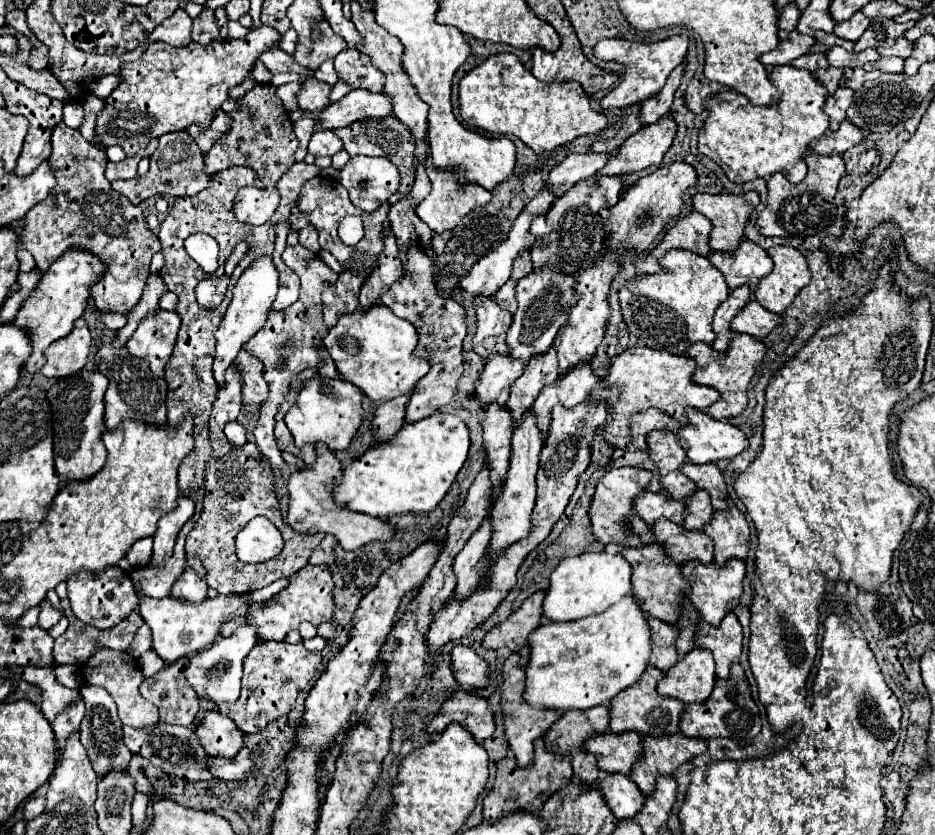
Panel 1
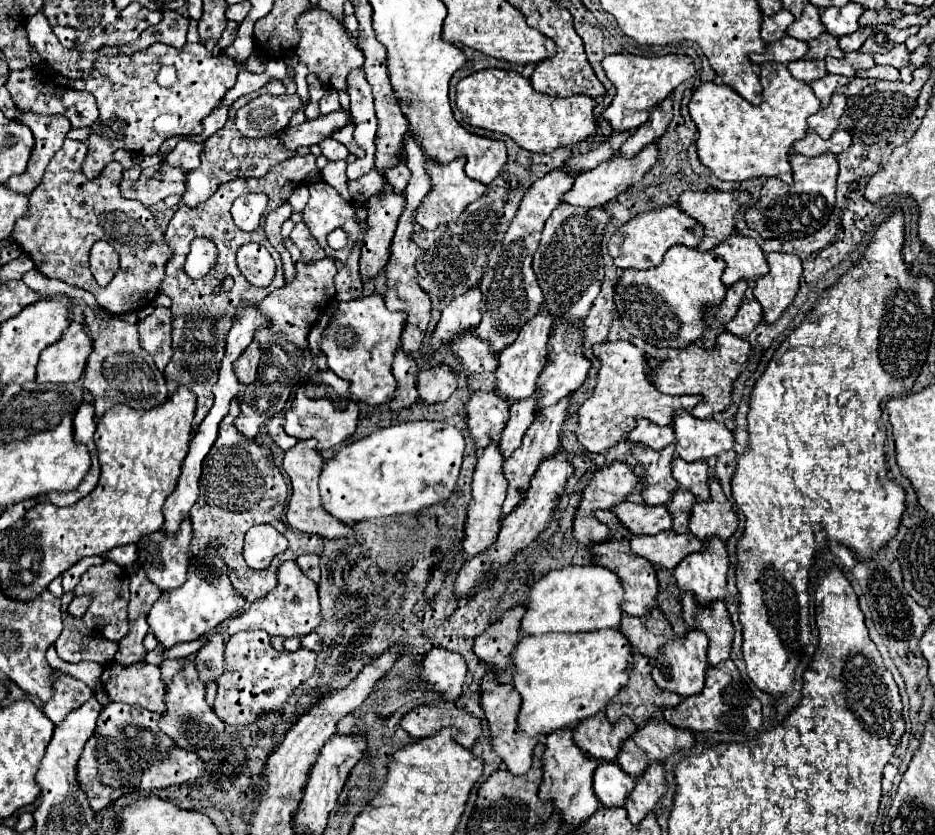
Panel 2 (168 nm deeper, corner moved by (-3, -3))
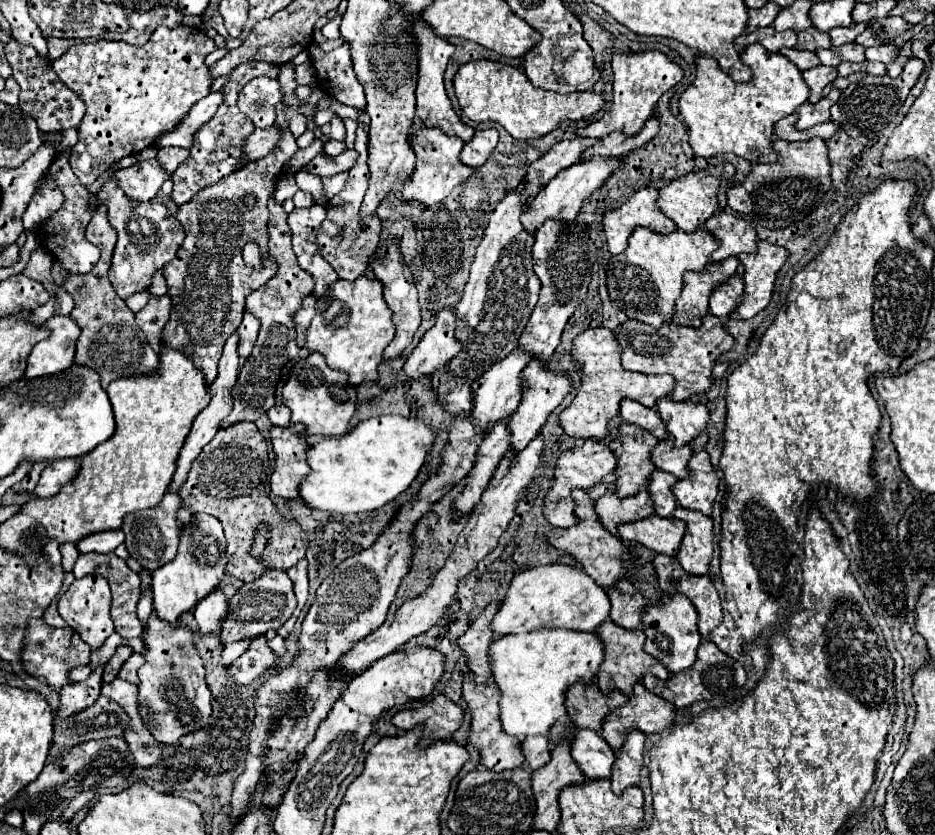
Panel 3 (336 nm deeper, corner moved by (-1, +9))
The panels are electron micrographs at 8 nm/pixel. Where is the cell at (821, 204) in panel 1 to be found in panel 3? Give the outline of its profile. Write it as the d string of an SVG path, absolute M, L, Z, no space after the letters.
M812 138L808 142L774 140L774 150L780 154L776 164L754 164L748 178L740 186L728 190L728 206L732 210L754 214L754 218L760 218L762 228L772 230L806 220L812 210L820 206L832 184L828 148L822 138Z

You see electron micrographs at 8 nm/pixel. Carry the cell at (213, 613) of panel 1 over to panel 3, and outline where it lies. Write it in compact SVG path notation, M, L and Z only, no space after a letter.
M196 514L196 520L182 528L176 558L170 564L154 570L152 574L150 590L154 600L154 612L158 614L158 618L168 624L178 624L184 612L190 612L202 598L222 586L226 576L226 564L228 556L222 524L214 516Z

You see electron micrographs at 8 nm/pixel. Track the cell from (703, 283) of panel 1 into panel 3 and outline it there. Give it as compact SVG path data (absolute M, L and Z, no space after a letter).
M704 226L694 234L686 234L682 230L654 234L646 228L636 228L628 240L626 252L614 256L606 266L610 300L616 302L616 306L632 320L640 320L654 328L670 324L676 314L676 298L684 288L684 274L704 272L718 246L718 240L714 240Z

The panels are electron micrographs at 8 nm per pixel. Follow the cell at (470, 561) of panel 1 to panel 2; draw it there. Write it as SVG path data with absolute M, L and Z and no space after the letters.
M490 444L488 448L482 450L478 456L478 464L474 470L474 480L472 480L472 500L468 504L468 518L466 518L466 536L462 542L462 548L466 552L466 560L476 556L478 552L484 552L496 542L496 536L500 532L500 514L502 514L502 502L506 498L506 488L508 482L502 474L502 452L496 444Z

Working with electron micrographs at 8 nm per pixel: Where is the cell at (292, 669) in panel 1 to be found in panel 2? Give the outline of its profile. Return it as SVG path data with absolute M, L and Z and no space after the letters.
M238 632L234 634L228 644L226 644L226 668L228 672L224 672L224 676L220 676L220 686L218 686L218 698L214 702L214 712L218 714L218 718L226 724L232 726L246 726L252 724L260 714L268 712L268 710L278 710L282 708L288 698L294 694L296 688L300 688L308 678L312 678L314 674L314 666L316 666L316 654L310 650L300 648L298 652L278 652L272 648L270 644L270 636L266 632Z

